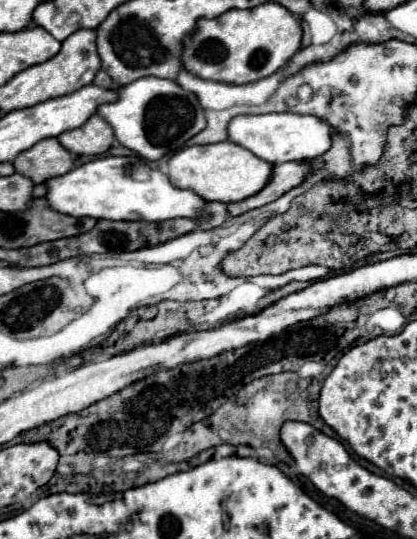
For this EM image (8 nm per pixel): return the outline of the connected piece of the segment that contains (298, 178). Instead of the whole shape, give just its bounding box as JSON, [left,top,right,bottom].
[228,162,312,216]

